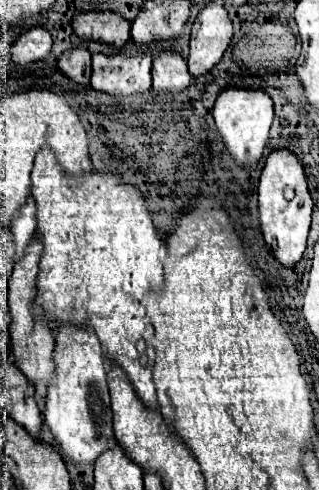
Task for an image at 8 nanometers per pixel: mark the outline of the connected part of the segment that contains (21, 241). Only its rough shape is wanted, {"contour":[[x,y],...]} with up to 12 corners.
{"contour":[[33,195],[13,225],[15,261],[23,257],[33,233]]}

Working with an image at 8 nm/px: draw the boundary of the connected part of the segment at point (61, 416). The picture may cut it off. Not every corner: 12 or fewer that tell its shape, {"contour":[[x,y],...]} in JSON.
{"contour":[[55,329],[45,421],[93,465],[115,443],[101,343]]}

